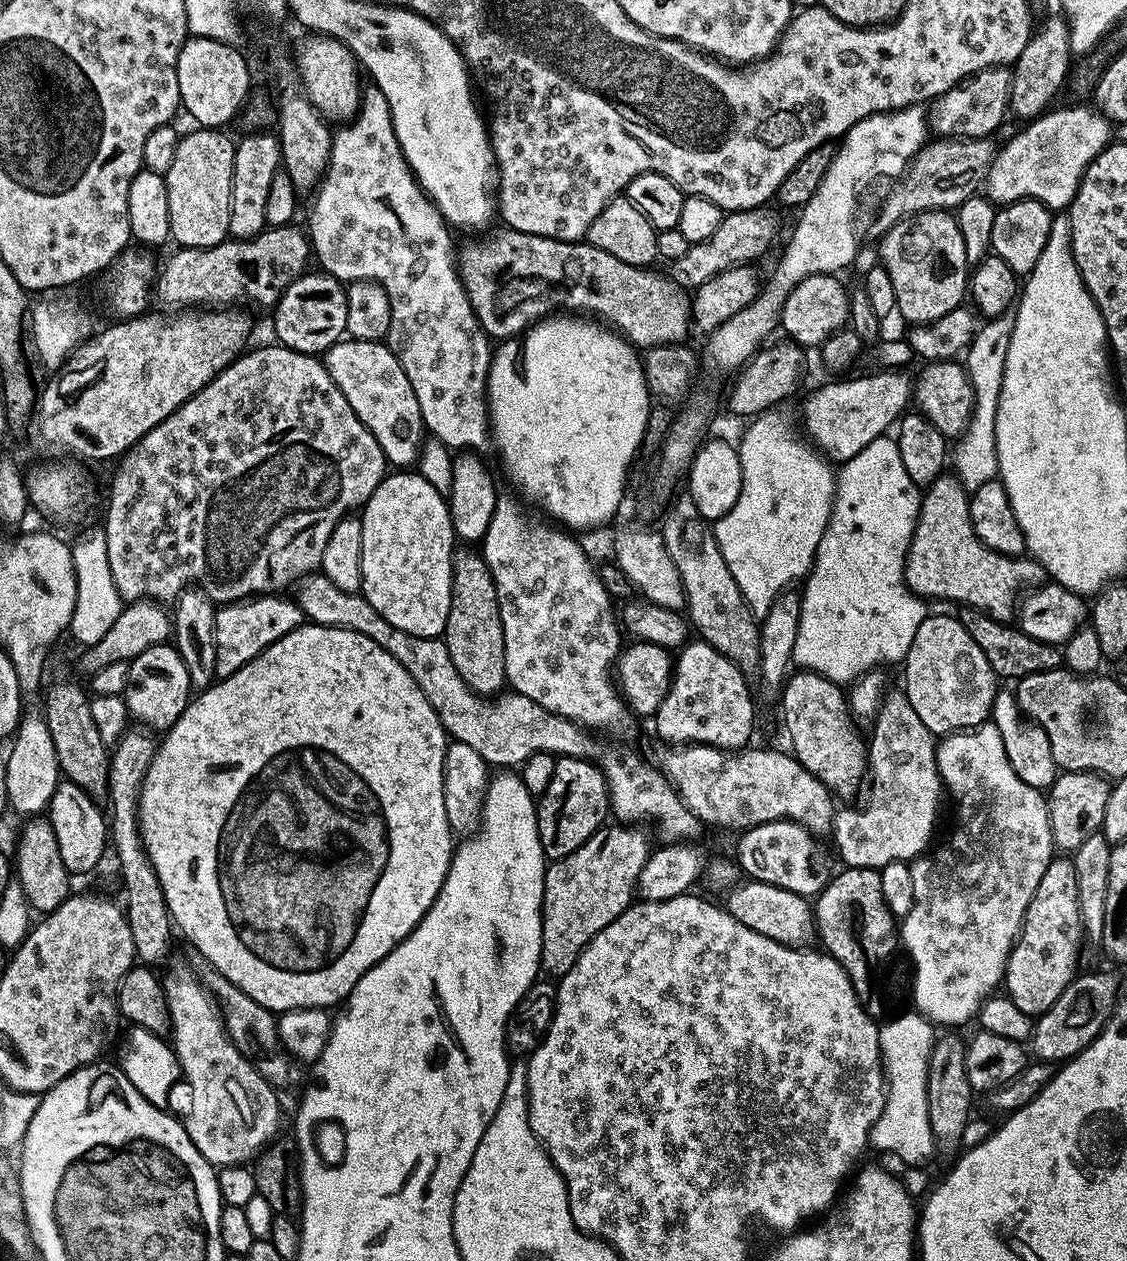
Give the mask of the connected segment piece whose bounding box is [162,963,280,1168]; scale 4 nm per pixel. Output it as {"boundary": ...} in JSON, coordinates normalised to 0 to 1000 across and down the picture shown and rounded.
{"boundary":[[[153,764],[149,772],[145,772],[144,781],[149,799],[151,829],[155,834],[162,855],[170,856],[174,864],[173,887],[169,888],[167,902],[176,909],[179,918],[195,926],[206,924],[219,924],[246,903],[248,898],[248,872],[246,864],[208,830],[199,815],[199,807],[188,791],[187,787],[177,780],[171,765]]]}

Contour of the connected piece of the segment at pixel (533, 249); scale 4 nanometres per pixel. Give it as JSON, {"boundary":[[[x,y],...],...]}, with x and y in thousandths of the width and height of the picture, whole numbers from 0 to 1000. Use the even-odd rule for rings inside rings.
{"boundary":[[[450,179],[445,180],[445,184],[440,184],[437,187],[433,187],[430,190],[419,190],[416,192],[415,194],[413,195],[412,197],[407,197],[406,200],[406,212],[408,213],[408,223],[412,225],[412,229],[413,230],[413,233],[417,236],[417,243],[419,243],[419,247],[424,252],[424,255],[426,256],[426,261],[434,266],[437,270],[440,271],[451,271],[453,270],[455,268],[461,267],[462,265],[469,262],[469,259],[473,257],[478,257],[480,254],[496,248],[500,246],[501,248],[504,249],[521,249],[523,251],[525,252],[531,252],[539,259],[546,262],[549,266],[553,266],[555,270],[557,270],[558,273],[563,274],[565,277],[568,278],[574,278],[576,276],[583,276],[584,274],[587,274],[588,273],[602,273],[604,271],[610,270],[610,269],[610,263],[613,262],[613,236],[611,232],[608,231],[608,229],[602,227],[597,227],[595,224],[594,226],[592,225],[591,223],[588,222],[587,220],[585,219],[584,216],[579,216],[582,214],[576,214],[575,213],[567,213],[566,211],[559,211],[555,208],[552,208],[552,205],[545,205],[545,201],[538,201],[538,198],[531,198],[531,195],[527,195],[526,193],[521,192],[512,192],[510,190],[492,190],[492,189],[484,189],[484,187],[478,187],[477,186],[467,186],[466,184],[461,184],[460,182],[456,182],[455,181],[452,181]]]}

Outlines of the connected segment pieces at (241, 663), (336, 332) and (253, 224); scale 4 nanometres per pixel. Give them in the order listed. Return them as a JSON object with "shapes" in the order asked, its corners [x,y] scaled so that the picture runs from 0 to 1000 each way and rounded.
{"shapes":[[[[232,471],[219,476],[210,476],[208,479],[201,479],[192,482],[190,490],[190,522],[192,523],[192,535],[198,538],[206,536],[215,531],[229,519],[232,519],[243,509],[247,509],[254,503],[271,494],[272,489],[262,475],[252,473],[252,471]]],[[[280,215],[265,219],[250,232],[240,248],[241,257],[245,259],[244,269],[251,275],[260,276],[262,279],[287,281],[295,274],[302,272],[307,264],[306,226],[287,215]]],[[[227,103],[224,108],[217,108],[209,114],[208,122],[208,141],[204,151],[204,179],[203,188],[211,190],[222,190],[230,187],[236,181],[236,157],[240,157],[240,144],[243,138],[249,136],[248,112],[238,103]]]]}

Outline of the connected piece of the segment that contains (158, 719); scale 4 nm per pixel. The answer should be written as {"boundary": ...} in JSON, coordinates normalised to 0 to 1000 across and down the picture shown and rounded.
{"boundary":[[[152,510],[133,512],[133,515],[126,515],[126,519],[114,523],[113,527],[114,537],[109,551],[114,567],[136,580],[149,580],[163,565],[172,549],[169,534],[165,534],[165,528],[158,515]]]}

